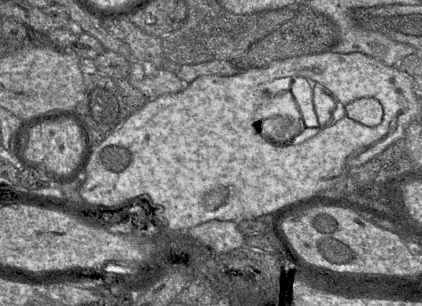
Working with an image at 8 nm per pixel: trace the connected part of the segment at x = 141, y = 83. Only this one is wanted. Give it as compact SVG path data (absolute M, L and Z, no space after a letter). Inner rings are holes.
M131 60L127 79L147 99L155 99L165 94L180 92L184 89L184 83L186 83L173 72L137 60Z

